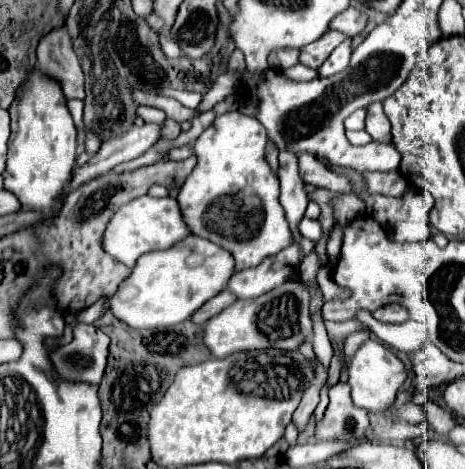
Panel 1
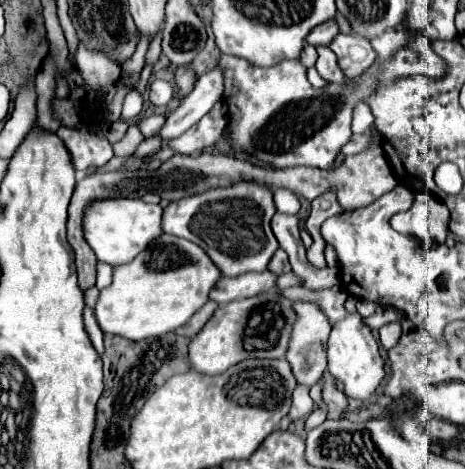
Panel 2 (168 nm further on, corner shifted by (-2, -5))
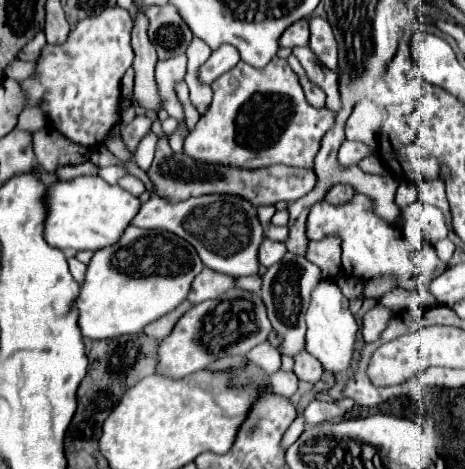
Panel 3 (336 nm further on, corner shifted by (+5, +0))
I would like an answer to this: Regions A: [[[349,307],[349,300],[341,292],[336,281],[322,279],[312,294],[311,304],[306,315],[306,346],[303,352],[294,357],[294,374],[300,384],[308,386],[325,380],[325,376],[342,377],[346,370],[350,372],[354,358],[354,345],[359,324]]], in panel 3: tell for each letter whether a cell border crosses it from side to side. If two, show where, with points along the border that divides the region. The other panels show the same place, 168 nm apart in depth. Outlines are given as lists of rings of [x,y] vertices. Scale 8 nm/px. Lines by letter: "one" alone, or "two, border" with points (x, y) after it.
A: two, border (305, 350), (321, 365), (326, 374)

